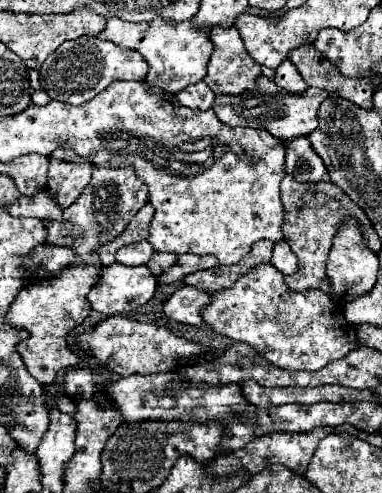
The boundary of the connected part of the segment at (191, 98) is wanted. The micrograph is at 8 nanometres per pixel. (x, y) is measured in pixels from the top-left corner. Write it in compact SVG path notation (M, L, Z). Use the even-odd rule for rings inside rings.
M196 82L196 84L190 84L188 88L180 90L180 92L176 94L176 100L178 100L182 106L188 106L188 108L208 110L208 108L212 108L214 96L216 96L216 94L208 88L206 82Z

